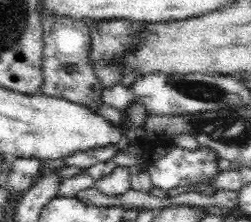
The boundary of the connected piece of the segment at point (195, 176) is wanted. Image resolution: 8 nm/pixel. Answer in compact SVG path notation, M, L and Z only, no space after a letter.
M176 147L154 161L146 171L153 187L168 191L180 185L196 184L200 180L205 183L217 175L218 155L210 148L201 151L186 151Z

